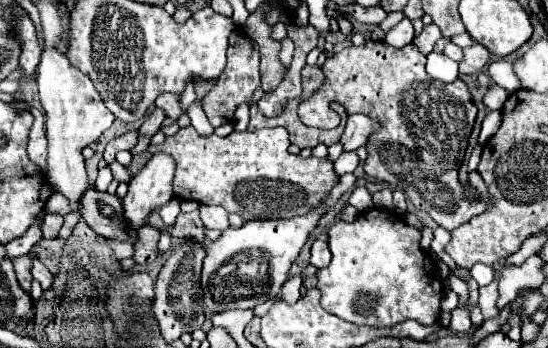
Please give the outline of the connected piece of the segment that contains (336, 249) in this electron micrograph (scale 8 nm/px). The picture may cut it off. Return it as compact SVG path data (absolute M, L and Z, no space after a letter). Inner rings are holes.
M374 207L354 223L334 223L328 235L332 261L316 273L322 291L320 303L328 313L372 327L390 327L406 319L416 319L422 325L438 321L440 283L432 259L418 245L420 231L416 227L390 217L386 209Z

